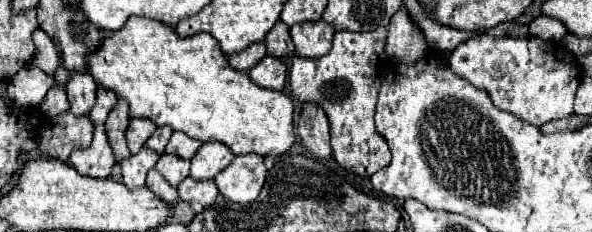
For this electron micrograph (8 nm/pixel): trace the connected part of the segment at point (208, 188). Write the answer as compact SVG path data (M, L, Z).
M188 176L178 184L178 196L182 202L188 202L188 204L198 202L204 208L208 208L216 202L218 188L214 182L198 182L198 180Z

